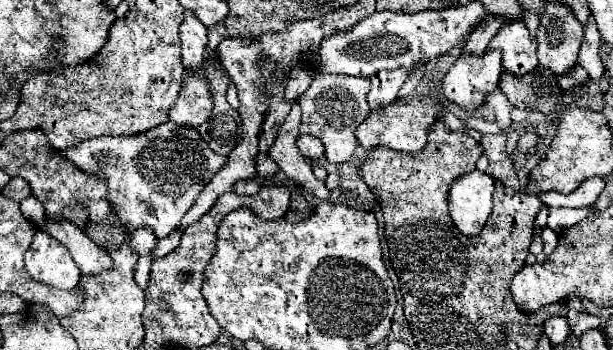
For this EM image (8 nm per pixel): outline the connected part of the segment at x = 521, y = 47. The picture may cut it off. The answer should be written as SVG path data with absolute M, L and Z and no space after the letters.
M523 21L505 23L491 39L487 49L501 49L503 69L517 77L537 67L537 45L531 41L531 35Z

